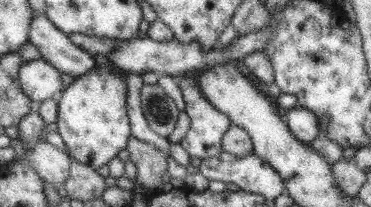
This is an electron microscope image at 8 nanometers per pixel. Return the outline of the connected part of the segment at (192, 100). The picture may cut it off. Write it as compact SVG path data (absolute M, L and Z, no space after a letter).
M180 76L177 81L185 99L185 112L191 119L189 132L179 144L193 158L216 157L222 153L224 134L233 123L201 94L191 77Z

